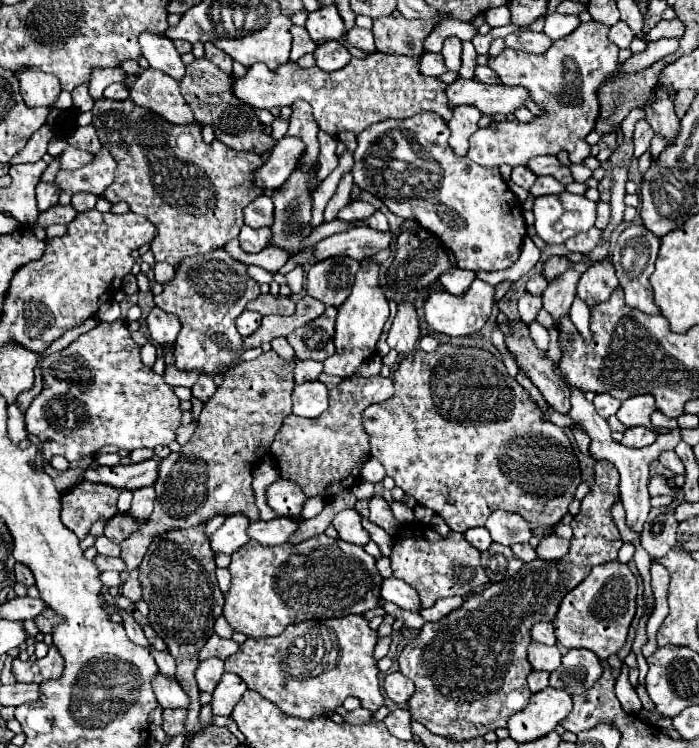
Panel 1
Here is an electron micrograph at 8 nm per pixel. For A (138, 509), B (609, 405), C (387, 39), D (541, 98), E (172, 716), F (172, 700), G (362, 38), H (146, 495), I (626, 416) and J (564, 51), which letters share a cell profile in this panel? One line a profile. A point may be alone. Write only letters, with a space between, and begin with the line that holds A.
A H
B
C
D J
E
F
G
I

